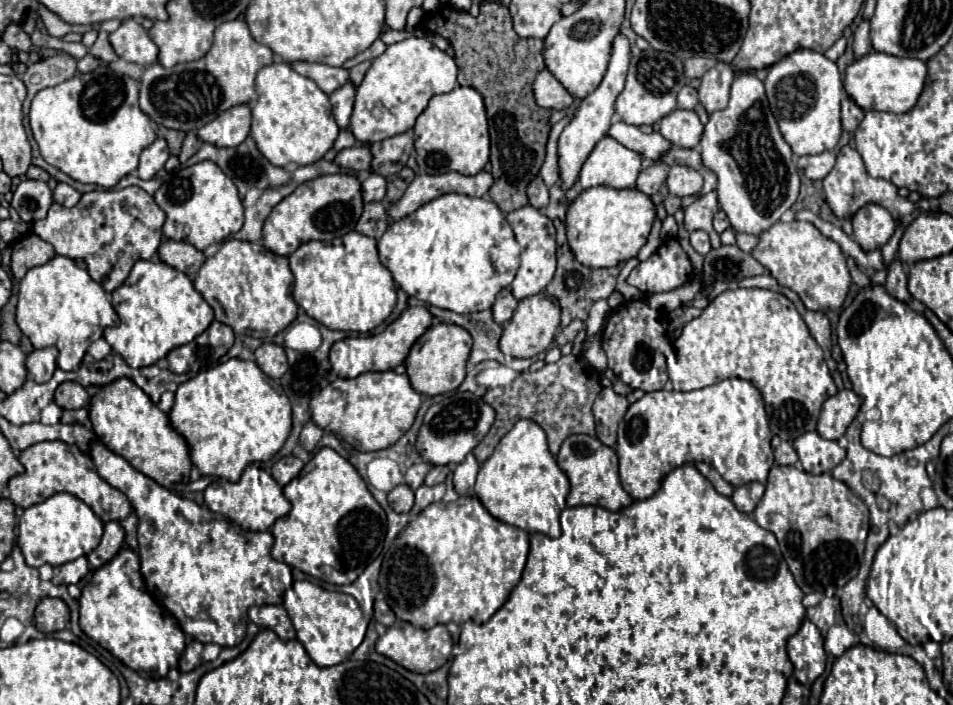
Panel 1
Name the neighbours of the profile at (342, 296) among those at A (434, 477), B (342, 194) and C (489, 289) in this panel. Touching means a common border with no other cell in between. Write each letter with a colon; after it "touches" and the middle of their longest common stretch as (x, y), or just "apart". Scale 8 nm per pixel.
A: apart
B: touches (323, 241)
C: touches (385, 266)

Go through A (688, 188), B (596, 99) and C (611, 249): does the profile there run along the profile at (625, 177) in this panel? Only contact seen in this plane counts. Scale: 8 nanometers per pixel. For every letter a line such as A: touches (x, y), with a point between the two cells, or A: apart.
A: apart
B: touches (587, 157)
C: touches (608, 186)

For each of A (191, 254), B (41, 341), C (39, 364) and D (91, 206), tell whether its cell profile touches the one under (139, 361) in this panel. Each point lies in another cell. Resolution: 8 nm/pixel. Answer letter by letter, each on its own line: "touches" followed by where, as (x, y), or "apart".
A: touches (174, 268)
B: touches (117, 315)
C: apart
D: touches (130, 271)

